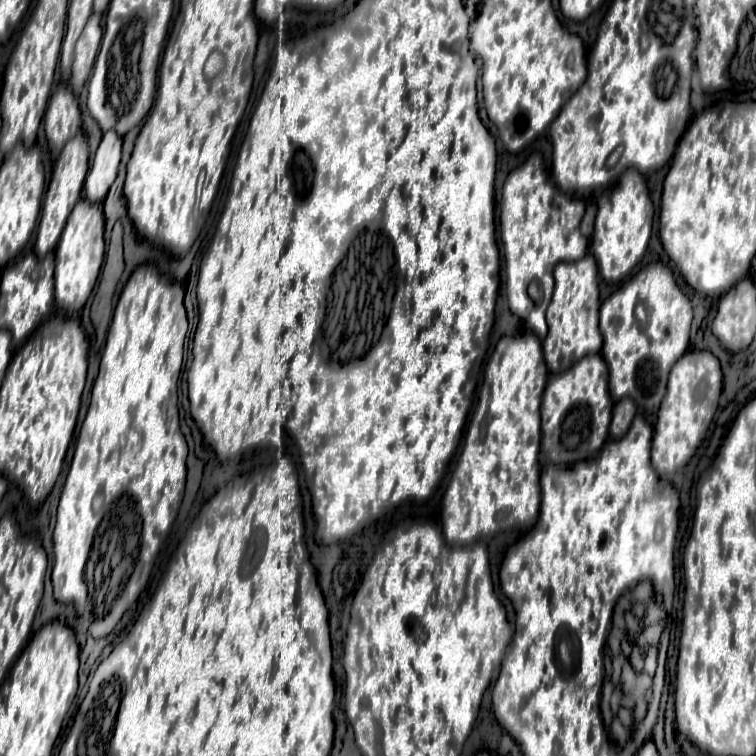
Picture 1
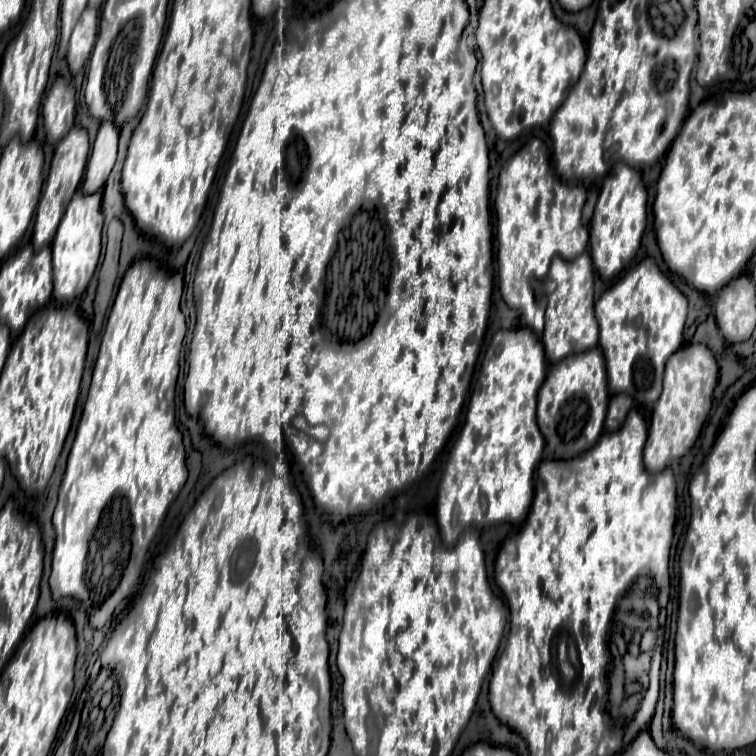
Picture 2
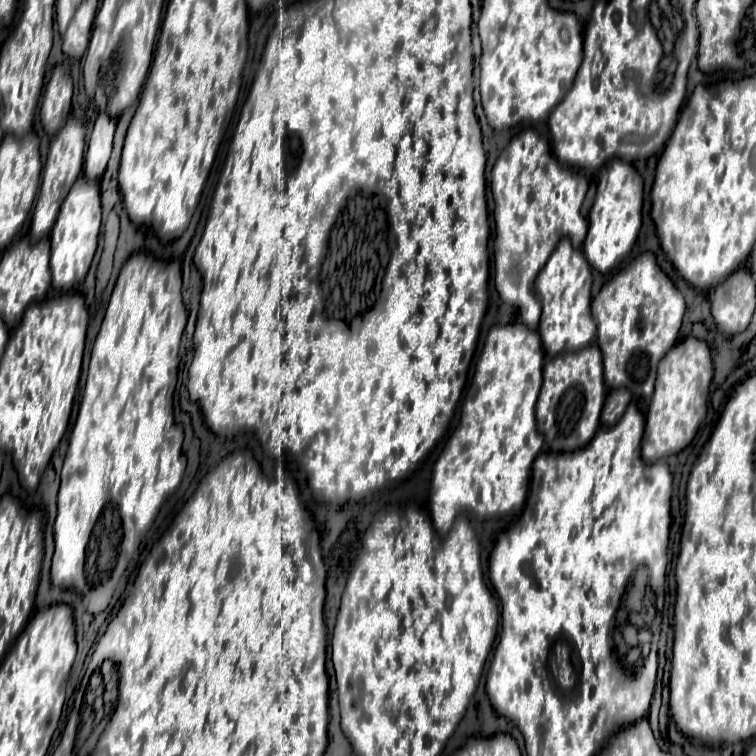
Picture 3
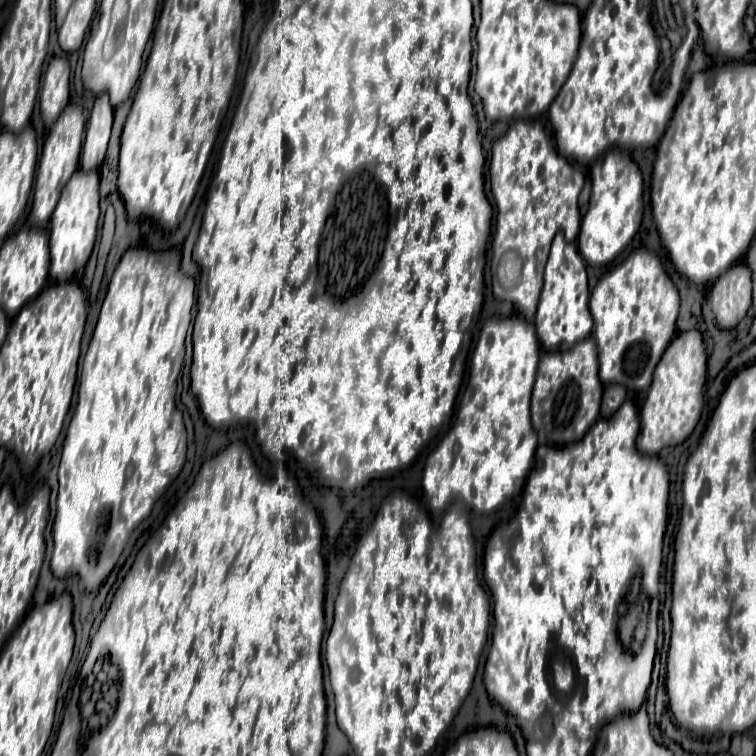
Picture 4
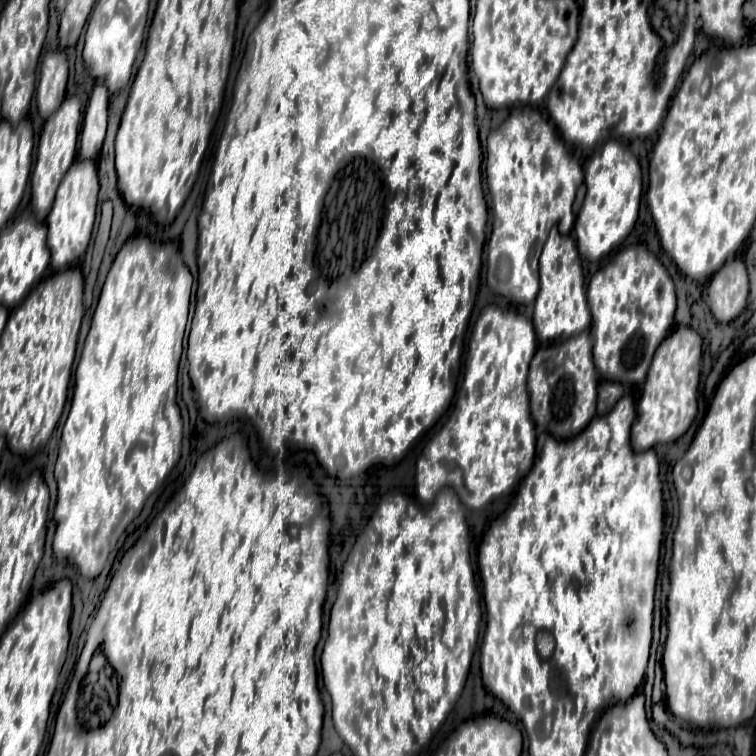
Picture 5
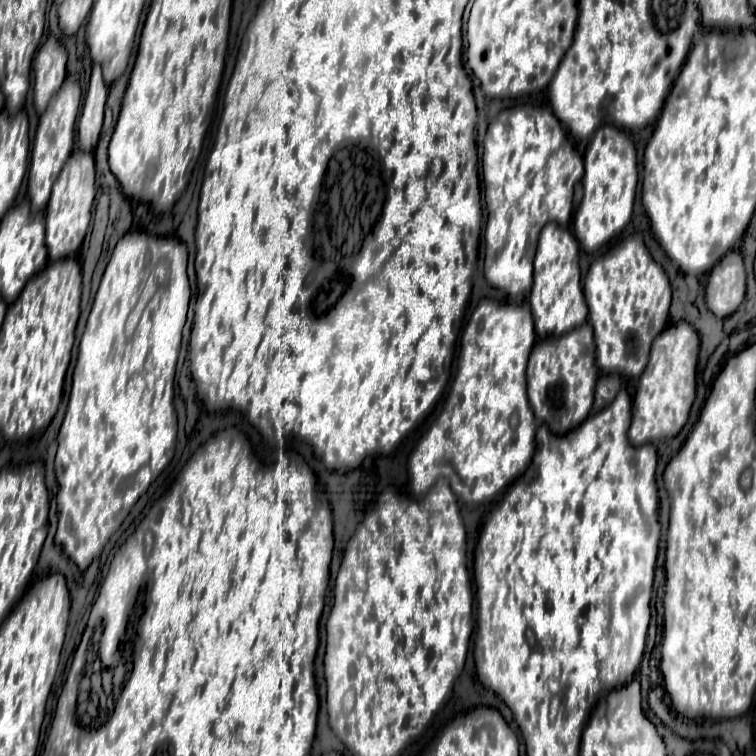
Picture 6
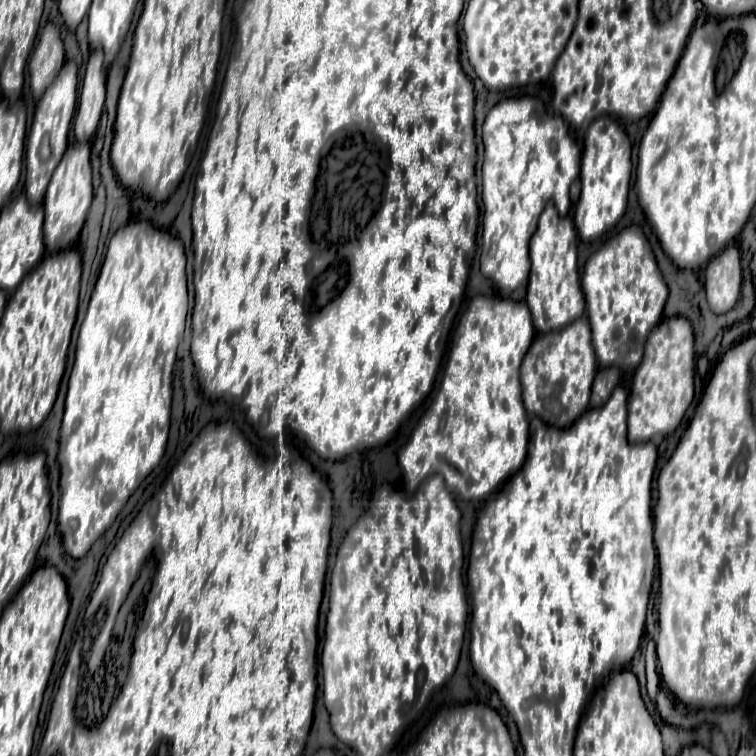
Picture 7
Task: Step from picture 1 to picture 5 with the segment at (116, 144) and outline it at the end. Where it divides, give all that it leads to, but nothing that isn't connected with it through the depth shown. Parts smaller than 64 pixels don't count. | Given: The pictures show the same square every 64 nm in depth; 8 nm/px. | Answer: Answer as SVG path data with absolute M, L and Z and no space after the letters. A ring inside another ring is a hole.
M94 84L82 118L80 158L96 158L102 148L108 124L108 98L108 88L104 88L104 84Z

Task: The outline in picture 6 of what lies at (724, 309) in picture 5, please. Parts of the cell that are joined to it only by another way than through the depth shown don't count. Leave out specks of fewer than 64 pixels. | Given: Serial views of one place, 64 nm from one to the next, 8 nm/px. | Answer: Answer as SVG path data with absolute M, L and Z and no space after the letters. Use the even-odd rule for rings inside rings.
M732 250L708 274L706 304L716 316L724 318L738 310L738 306L744 300L744 292L746 292L746 274L742 256L740 252Z

